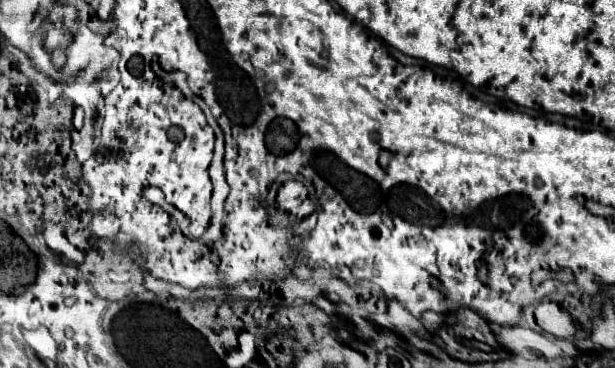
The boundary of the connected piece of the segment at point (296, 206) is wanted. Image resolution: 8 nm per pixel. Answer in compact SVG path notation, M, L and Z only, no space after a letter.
M291 179L287 180L280 188L277 194L277 204L279 208L295 214L297 218L305 218L317 208L311 204L313 200L303 200L303 182Z

